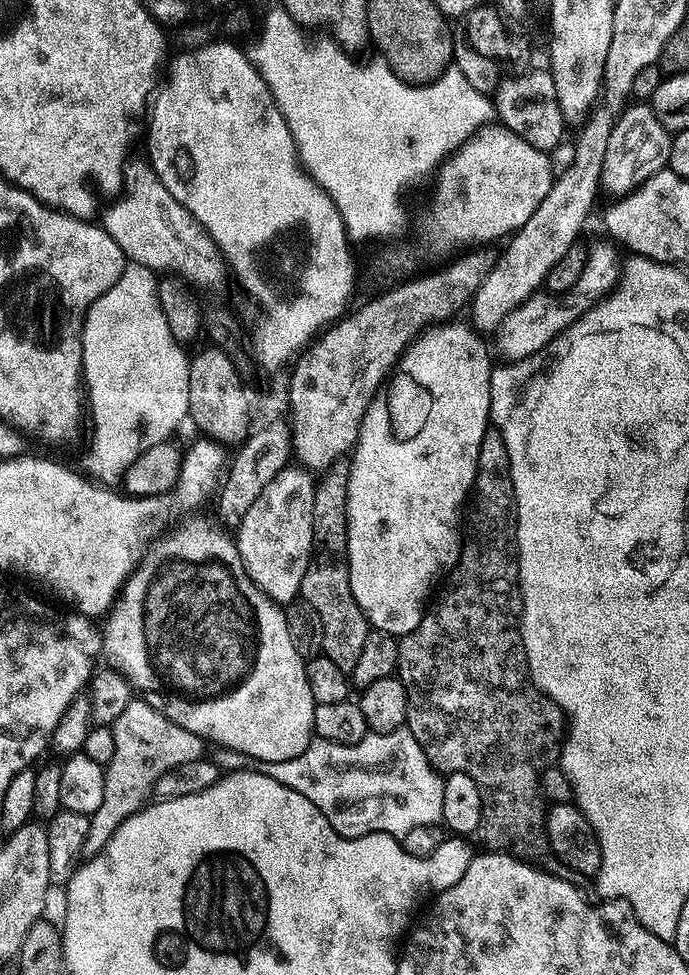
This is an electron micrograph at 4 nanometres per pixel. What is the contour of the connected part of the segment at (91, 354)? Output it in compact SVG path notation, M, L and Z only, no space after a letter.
M131 262L125 263L124 269L122 270L122 274L118 278L118 282L114 282L114 286L110 286L110 290L106 290L106 294L102 294L98 299L96 299L91 306L88 308L88 313L86 314L86 318L84 319L84 329L82 330L82 366L84 367L82 373L82 384L86 389L86 400L90 405L90 416L92 412L92 472L91 475L95 477L97 481L101 485L104 486L116 486L121 483L124 479L124 473L128 471L128 467L130 467L138 457L143 454L146 450L150 450L150 446L154 446L158 442L162 442L163 440L169 439L173 434L172 431L175 430L176 427L179 426L180 423L185 423L187 414L188 414L188 403L190 402L190 366L188 365L188 361L190 359L189 353L187 352L185 345L179 344L174 338L174 334L170 334L170 326L166 322L166 314L162 314L162 306L158 302L158 276L157 273L151 272L146 266L142 266L141 264L133 264Z

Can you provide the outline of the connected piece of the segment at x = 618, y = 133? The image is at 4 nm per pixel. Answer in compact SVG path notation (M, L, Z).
M636 102L633 105L633 108L625 107L616 117L616 125L610 130L610 142L606 146L606 158L602 158L600 187L612 198L627 196L642 182L668 167L672 133L658 122L658 114L654 114L651 103Z

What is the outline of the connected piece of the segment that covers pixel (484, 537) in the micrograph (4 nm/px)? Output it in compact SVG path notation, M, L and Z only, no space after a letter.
M489 426L484 432L484 437L478 450L478 466L476 467L476 482L474 491L470 496L470 508L472 504L472 517L466 520L466 535L463 537L460 546L460 559L456 561L455 568L447 573L438 595L427 605L422 622L410 630L410 634L399 637L398 662L396 672L399 675L402 686L405 687L406 698L408 699L408 714L406 726L414 734L418 746L426 754L426 758L431 762L433 768L440 770L459 770L470 774L480 791L482 798L482 818L480 819L480 831L478 839L484 843L485 849L493 852L504 852L507 856L512 856L516 860L523 860L525 864L534 864L544 872L549 872L552 876L562 878L570 882L578 891L588 894L593 891L594 884L591 879L578 870L570 870L566 862L562 862L552 852L552 847L546 834L544 825L544 814L546 803L540 797L540 776L536 773L536 768L532 765L532 759L536 752L555 753L558 742L563 741L566 735L566 717L564 712L553 702L545 692L541 692L536 687L532 677L528 675L528 659L524 653L524 643L520 637L520 610L522 601L520 599L520 565L518 563L518 521L516 519L516 495L514 494L514 482L510 474L510 454L506 450L506 442L502 434L495 426Z

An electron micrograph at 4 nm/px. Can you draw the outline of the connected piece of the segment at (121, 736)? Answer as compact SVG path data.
M133 698L110 727L114 736L114 756L104 769L106 790L102 793L102 806L88 818L90 830L86 842L82 842L85 857L98 855L106 842L110 842L114 830L145 807L159 776L174 770L174 766L182 766L182 762L194 762L205 755L205 741L170 722L170 718L139 698Z

